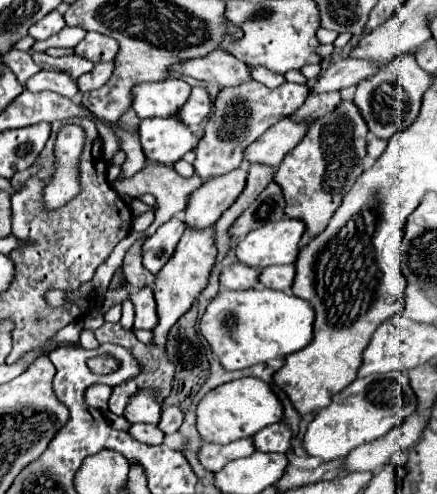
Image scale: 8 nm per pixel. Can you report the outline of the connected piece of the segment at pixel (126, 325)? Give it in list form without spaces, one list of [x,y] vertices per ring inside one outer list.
[[[126,300],[122,304],[122,318],[120,318],[120,326],[124,330],[130,330],[132,328],[132,320],[134,320],[134,308],[132,308],[132,302]]]

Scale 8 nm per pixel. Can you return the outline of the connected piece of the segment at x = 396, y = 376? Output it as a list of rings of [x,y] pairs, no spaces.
[[[402,372],[370,374],[356,378],[348,388],[332,398],[332,404],[318,410],[314,420],[308,424],[302,448],[308,456],[318,456],[324,462],[344,458],[352,448],[372,442],[392,428],[396,428],[406,416],[414,414],[418,400],[410,388],[410,380]]]

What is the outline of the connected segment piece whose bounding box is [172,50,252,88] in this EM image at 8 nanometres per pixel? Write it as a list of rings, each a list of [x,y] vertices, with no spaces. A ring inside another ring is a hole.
[[[216,50],[204,58],[182,62],[172,70],[204,82],[216,82],[222,88],[232,88],[244,84],[246,80],[252,80],[248,66],[222,50]]]

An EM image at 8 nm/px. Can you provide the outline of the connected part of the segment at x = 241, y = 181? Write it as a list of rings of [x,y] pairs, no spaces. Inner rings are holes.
[[[236,168],[224,176],[206,180],[198,190],[188,196],[184,210],[184,220],[190,228],[202,230],[214,226],[218,216],[238,198],[240,190],[246,186],[246,168]]]

